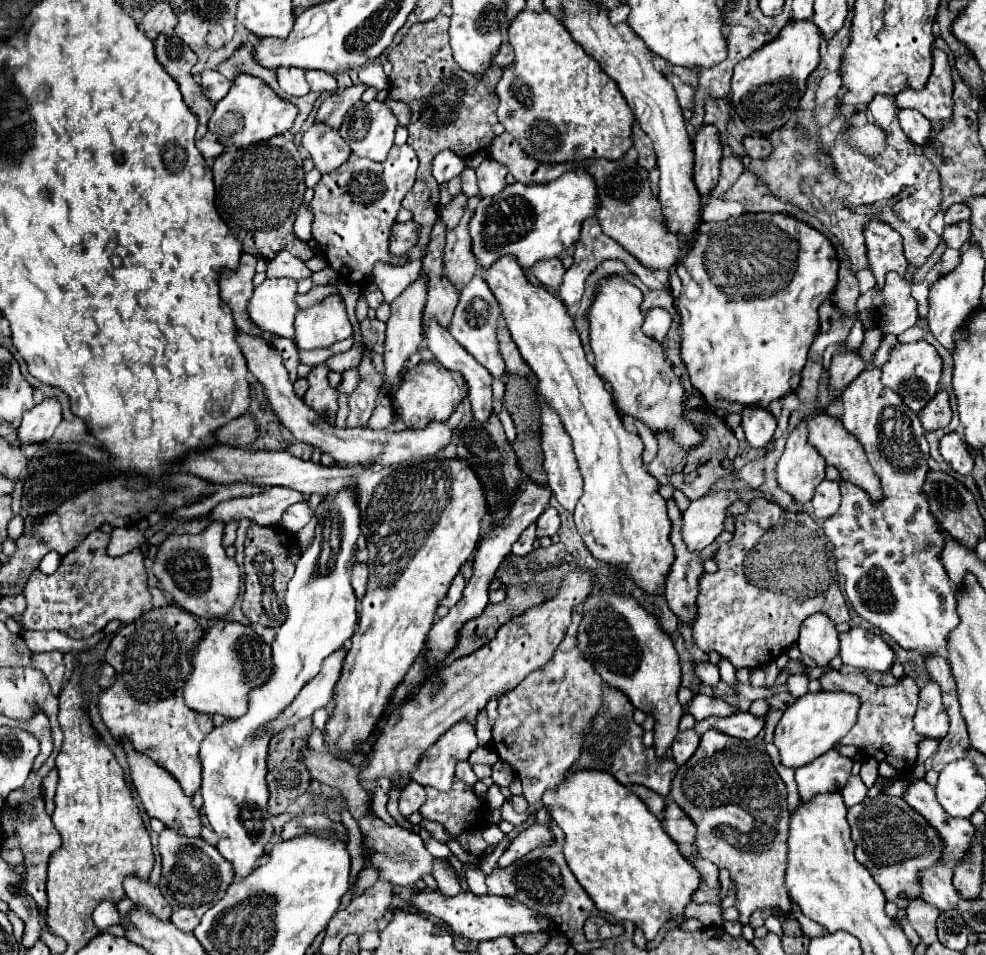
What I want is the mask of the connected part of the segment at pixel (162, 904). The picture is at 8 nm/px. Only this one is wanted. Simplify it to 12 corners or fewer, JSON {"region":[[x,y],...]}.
{"region":[[138,875],[124,879],[134,903],[160,919],[170,919],[172,907],[156,883]]}

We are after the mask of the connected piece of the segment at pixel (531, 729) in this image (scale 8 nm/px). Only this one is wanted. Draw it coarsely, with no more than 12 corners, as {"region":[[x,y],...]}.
{"region":[[578,649],[498,699],[490,747],[532,805],[564,781],[604,705]]}

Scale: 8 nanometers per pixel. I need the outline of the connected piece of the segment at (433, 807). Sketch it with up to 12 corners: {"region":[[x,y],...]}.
{"region":[[454,777],[450,791],[426,787],[420,815],[458,839],[486,823],[486,807]]}

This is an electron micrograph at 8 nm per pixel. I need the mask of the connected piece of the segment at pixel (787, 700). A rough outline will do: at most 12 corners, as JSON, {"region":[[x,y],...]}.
{"region":[[790,693],[770,697],[770,709],[786,711],[796,699]]}

